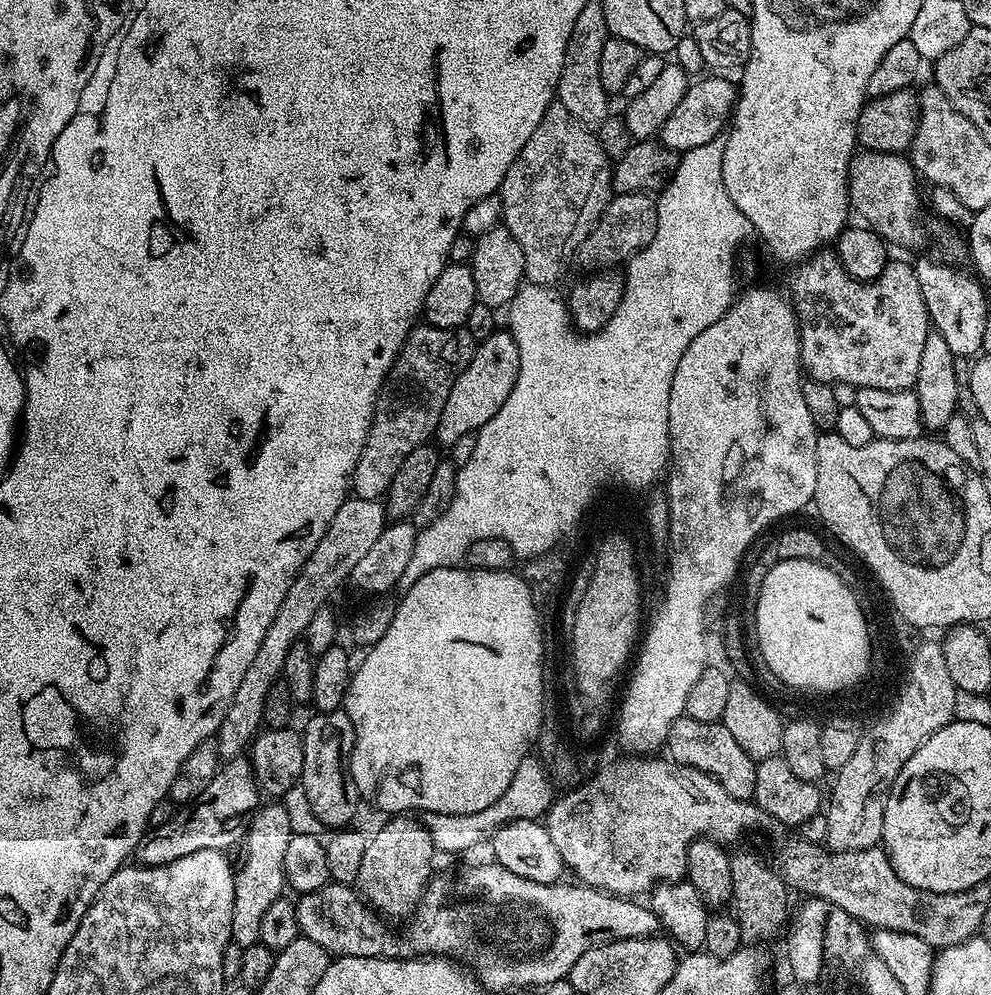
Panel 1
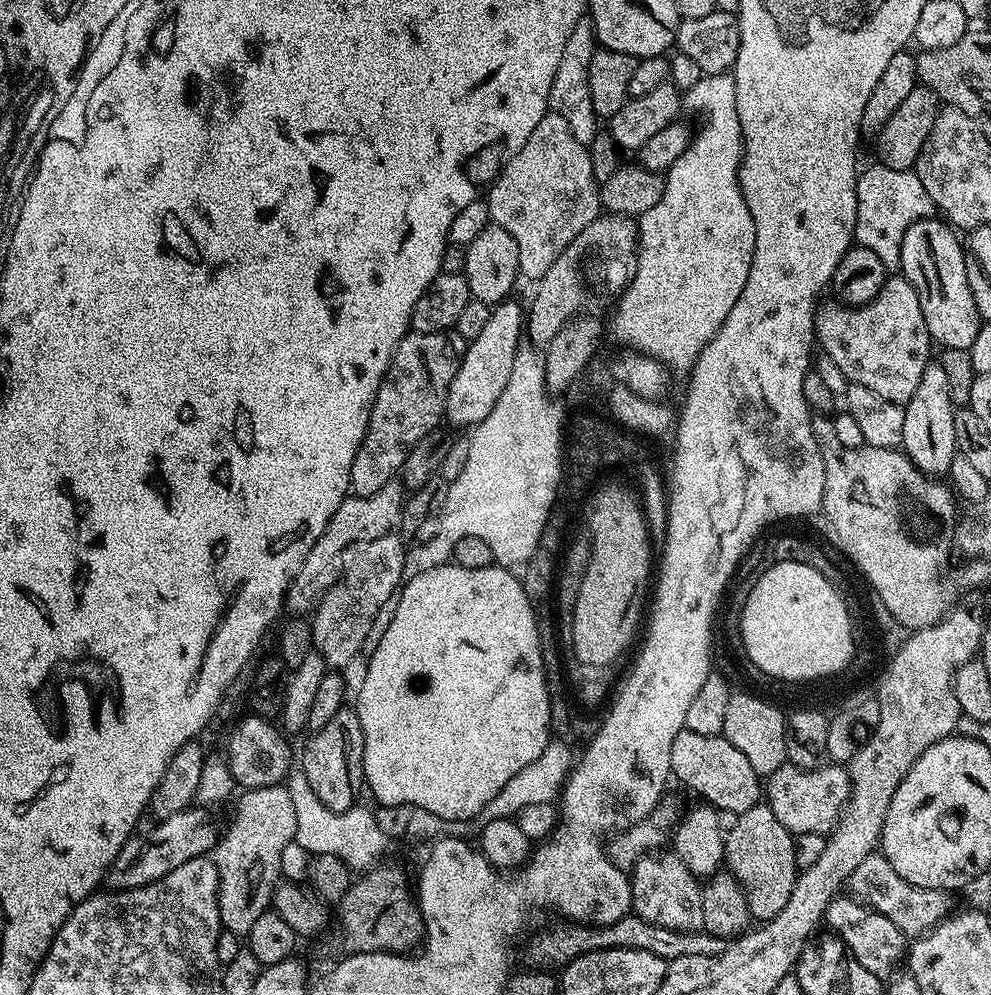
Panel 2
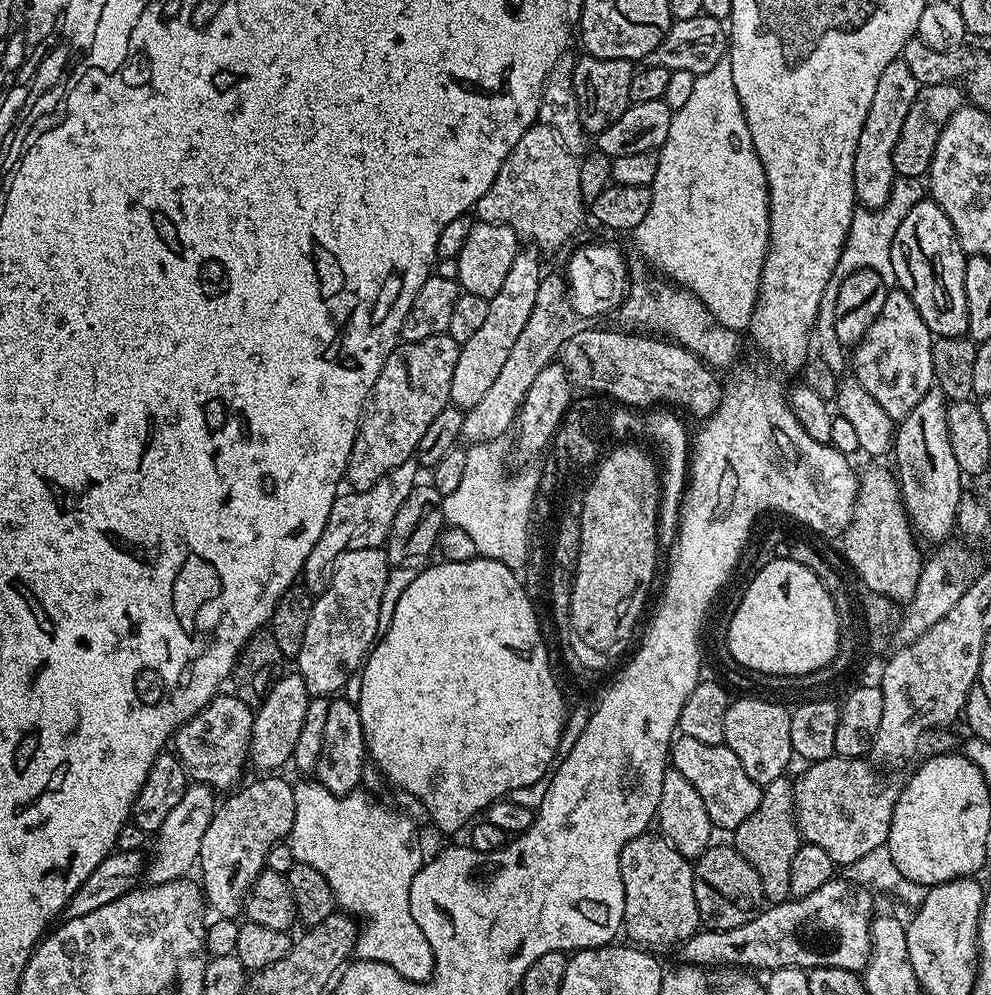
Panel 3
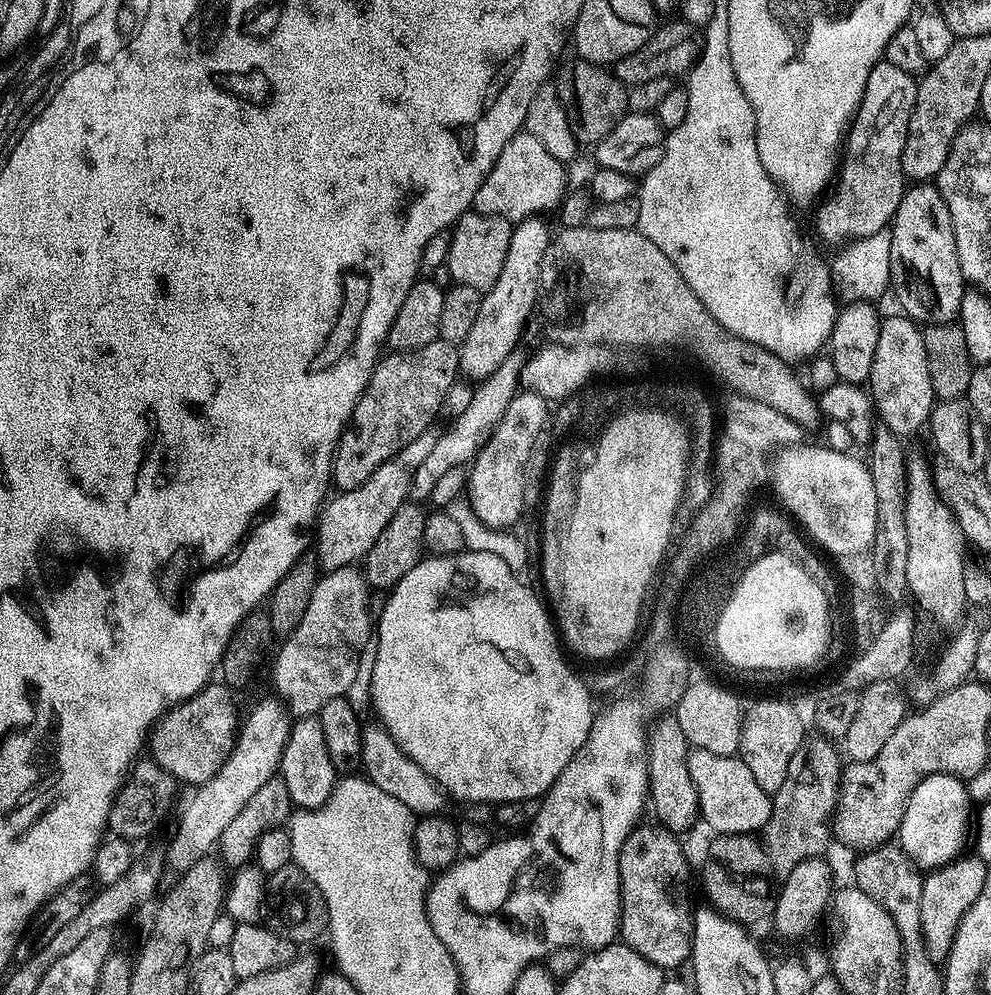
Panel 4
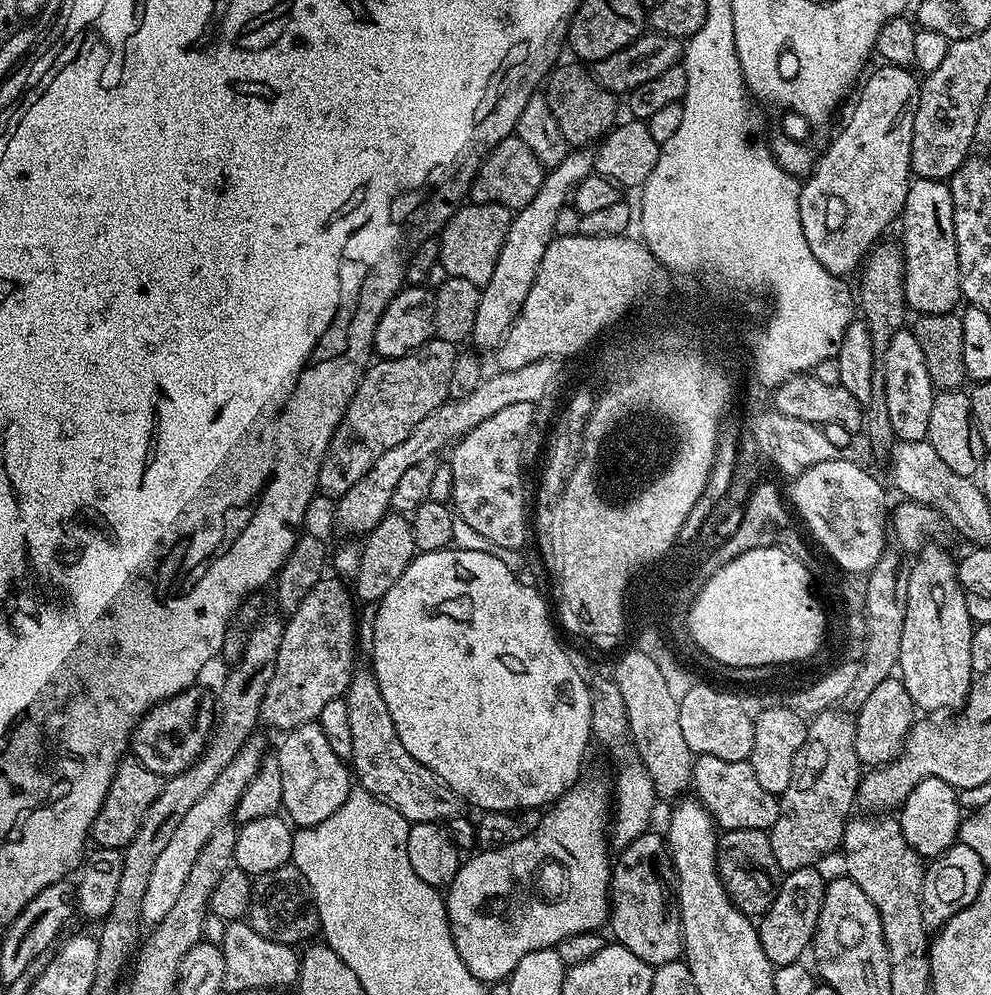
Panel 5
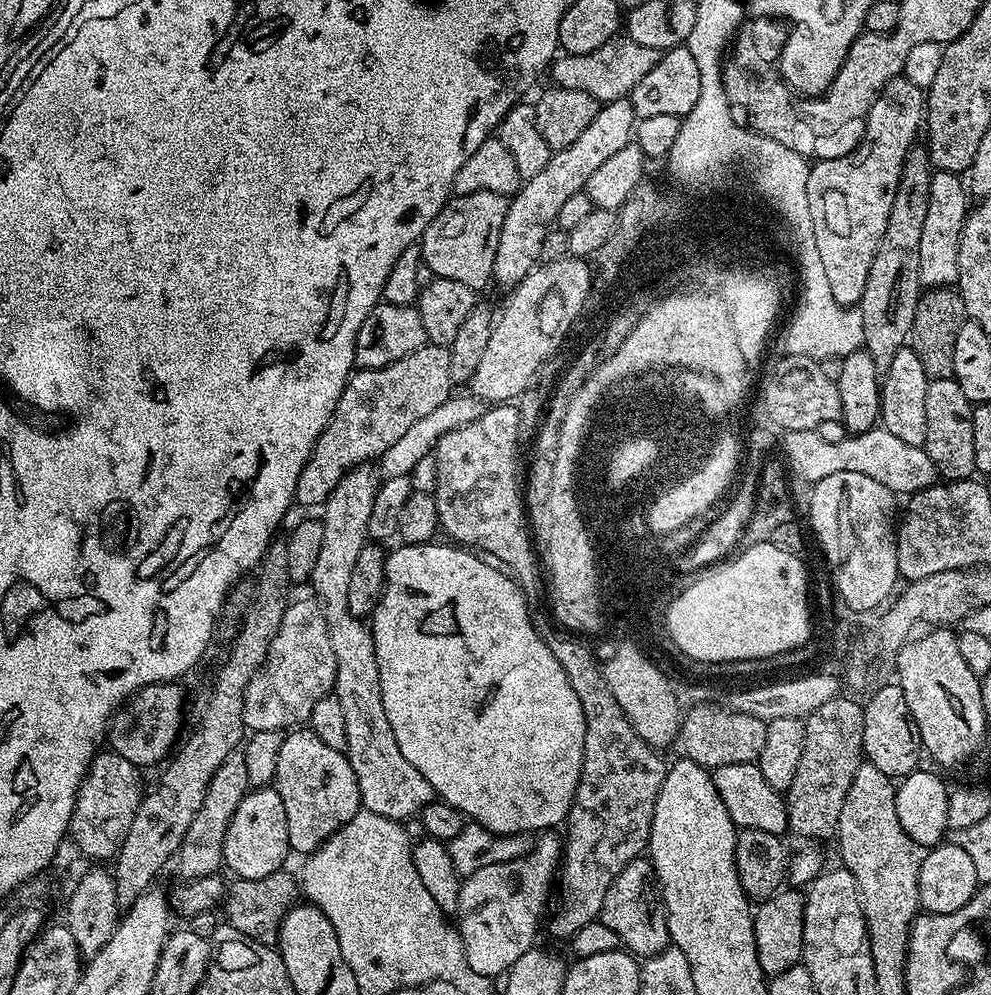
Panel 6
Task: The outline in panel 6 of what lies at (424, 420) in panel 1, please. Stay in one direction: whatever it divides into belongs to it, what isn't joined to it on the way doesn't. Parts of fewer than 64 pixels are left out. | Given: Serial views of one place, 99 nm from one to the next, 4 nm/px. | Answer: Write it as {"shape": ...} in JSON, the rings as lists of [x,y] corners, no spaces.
{"shape":[[[425,342],[414,354],[406,354],[406,358],[390,362],[390,366],[353,371],[334,406],[330,422],[322,430],[306,466],[302,466],[302,474],[298,474],[295,503],[324,505],[334,486],[342,482],[351,468],[379,461],[381,454],[390,450],[418,418],[434,414],[434,409],[442,406],[453,392],[450,350],[442,344]]]}

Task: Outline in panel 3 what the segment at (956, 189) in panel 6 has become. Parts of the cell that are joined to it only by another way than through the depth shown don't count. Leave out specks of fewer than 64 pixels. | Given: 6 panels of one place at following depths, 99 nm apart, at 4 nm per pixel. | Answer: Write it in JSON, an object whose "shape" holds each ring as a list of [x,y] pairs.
{"shape":[[[923,198],[912,206],[902,220],[898,232],[894,235],[890,246],[890,262],[892,275],[899,291],[906,293],[914,302],[918,314],[922,314],[922,322],[937,336],[962,336],[968,331],[966,326],[966,253],[956,237],[950,218],[930,198]]]}

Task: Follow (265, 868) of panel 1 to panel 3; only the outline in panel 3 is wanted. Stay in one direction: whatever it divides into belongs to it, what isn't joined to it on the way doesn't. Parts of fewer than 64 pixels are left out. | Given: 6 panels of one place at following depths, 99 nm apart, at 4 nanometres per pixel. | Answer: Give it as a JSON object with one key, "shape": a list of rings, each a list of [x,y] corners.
{"shape":[[[268,774],[260,779],[264,780],[237,787],[229,795],[233,796],[217,807],[210,826],[206,826],[206,834],[202,834],[198,880],[207,907],[211,911],[213,908],[220,918],[236,918],[243,913],[248,892],[268,863],[268,851],[275,844],[287,841],[292,834],[293,785],[287,784],[280,774]]]}

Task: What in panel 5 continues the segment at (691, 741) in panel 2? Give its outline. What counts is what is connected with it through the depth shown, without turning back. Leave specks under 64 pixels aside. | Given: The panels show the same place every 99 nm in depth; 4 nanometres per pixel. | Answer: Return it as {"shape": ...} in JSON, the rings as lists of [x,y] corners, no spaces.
{"shape":[[[696,756],[692,762],[692,779],[690,785],[695,799],[716,821],[721,829],[729,828],[762,828],[770,830],[780,813],[780,801],[758,783],[751,763],[726,762],[726,758]]]}

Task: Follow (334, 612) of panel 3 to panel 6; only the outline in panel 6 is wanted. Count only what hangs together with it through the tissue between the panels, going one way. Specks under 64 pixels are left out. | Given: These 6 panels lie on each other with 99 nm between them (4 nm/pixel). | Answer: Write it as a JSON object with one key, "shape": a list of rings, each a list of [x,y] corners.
{"shape":[[[293,599],[288,609],[282,614],[282,626],[278,626],[278,634],[274,634],[274,642],[270,642],[264,666],[250,678],[250,686],[246,686],[244,699],[244,726],[252,732],[262,730],[292,730],[297,726],[307,725],[310,710],[323,696],[329,695],[336,686],[336,663],[334,662],[334,646],[330,646],[330,634],[326,630],[326,618],[315,599]]]}

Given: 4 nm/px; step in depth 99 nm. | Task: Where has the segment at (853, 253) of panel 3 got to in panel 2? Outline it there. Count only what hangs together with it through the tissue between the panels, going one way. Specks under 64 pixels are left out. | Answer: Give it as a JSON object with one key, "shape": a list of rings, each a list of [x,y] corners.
{"shape":[[[879,162],[873,165],[865,171],[863,169],[856,180],[858,203],[853,239],[874,251],[882,259],[885,269],[896,272],[900,269],[902,238],[906,230],[918,220],[929,219],[936,207],[915,169],[890,170]]]}

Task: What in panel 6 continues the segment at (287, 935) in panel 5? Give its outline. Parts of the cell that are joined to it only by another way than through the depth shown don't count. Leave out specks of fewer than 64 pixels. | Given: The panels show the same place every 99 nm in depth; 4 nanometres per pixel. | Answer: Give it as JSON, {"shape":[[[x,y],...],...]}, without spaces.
{"shape":[[[288,870],[266,874],[266,878],[236,878],[227,885],[222,916],[224,912],[223,919],[232,927],[233,932],[241,932],[246,934],[246,938],[254,938],[263,944],[275,945],[280,939],[280,927],[286,914],[296,907],[301,896],[301,885]]]}

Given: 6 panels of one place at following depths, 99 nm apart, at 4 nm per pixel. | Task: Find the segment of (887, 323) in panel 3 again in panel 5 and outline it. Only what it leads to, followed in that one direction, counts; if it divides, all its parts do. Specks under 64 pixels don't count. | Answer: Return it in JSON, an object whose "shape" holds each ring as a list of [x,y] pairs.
{"shape":[[[901,330],[890,338],[890,346],[882,354],[886,407],[890,413],[890,426],[894,426],[897,441],[927,440],[930,430],[930,406],[934,406],[934,389],[930,373],[926,371],[926,358],[922,346],[910,330]]]}

